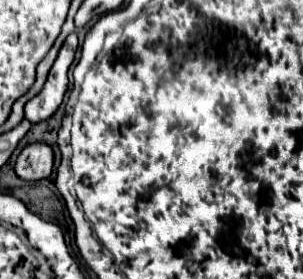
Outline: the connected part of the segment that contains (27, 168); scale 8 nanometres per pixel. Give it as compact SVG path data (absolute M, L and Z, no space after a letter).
M32 141L28 143L22 153L16 159L16 175L26 181L38 181L46 179L52 173L54 165L54 151L44 141Z

